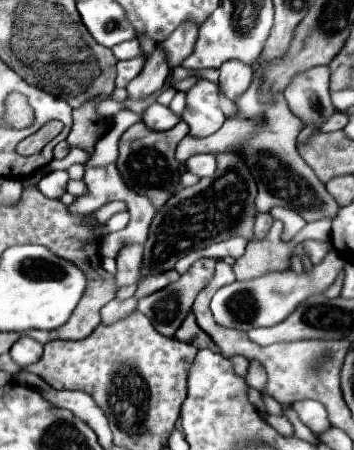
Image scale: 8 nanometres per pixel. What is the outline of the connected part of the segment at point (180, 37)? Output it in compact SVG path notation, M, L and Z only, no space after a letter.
M182 22L168 40L164 40L164 50L168 52L168 64L170 68L178 66L178 62L182 62L182 58L190 56L194 52L194 44L198 40L198 24L196 22Z

